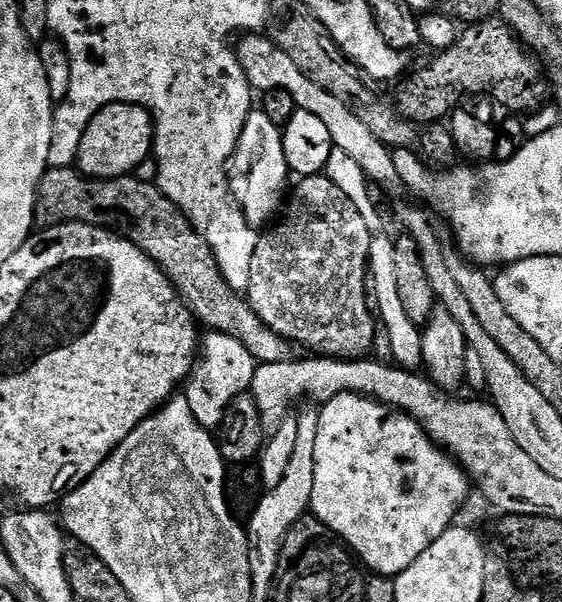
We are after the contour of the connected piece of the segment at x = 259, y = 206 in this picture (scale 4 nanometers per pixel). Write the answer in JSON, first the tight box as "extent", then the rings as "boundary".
{"extent":[230,110,290,225],"boundary":[[[254,110],[246,118],[236,154],[230,161],[230,192],[250,223],[267,225],[281,211],[289,187],[288,178],[290,171],[283,150],[281,125],[270,122],[263,110]]]}

